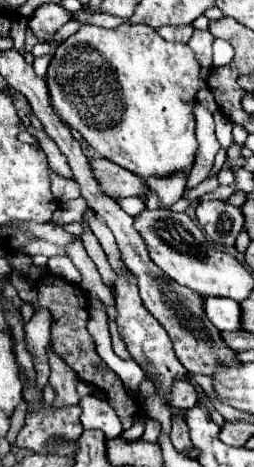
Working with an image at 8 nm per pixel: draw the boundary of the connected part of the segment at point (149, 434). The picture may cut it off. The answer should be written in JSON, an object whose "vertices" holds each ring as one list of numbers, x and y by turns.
{"vertices":[[147,418,142,438,147,442,155,443,158,441,159,430,161,430,161,424,155,419]]}

